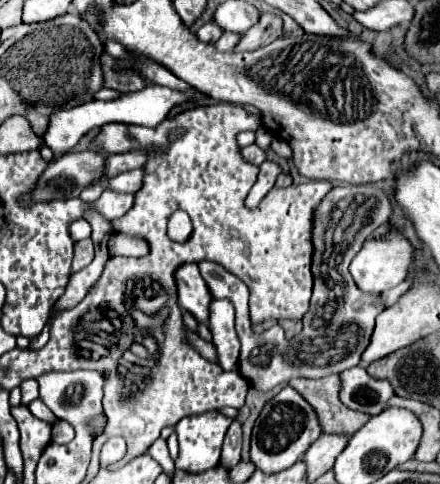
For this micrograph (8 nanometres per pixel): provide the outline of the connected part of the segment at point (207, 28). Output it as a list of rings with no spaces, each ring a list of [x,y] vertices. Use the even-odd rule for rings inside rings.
[[[211,22],[211,24],[205,24],[205,26],[197,32],[197,38],[199,38],[201,42],[215,42],[215,40],[219,40],[221,34],[223,34],[223,28],[219,28],[215,22]]]

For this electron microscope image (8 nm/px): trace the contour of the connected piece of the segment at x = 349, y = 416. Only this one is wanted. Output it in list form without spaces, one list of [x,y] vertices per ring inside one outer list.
[[[325,376],[325,378],[293,378],[289,382],[305,400],[315,408],[321,428],[327,434],[355,434],[367,420],[363,412],[349,410],[339,400],[339,376]]]

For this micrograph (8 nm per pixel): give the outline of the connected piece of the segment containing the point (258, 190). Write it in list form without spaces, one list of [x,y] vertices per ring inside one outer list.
[[[269,160],[263,162],[259,168],[261,168],[259,180],[257,180],[257,184],[251,188],[251,192],[247,196],[247,206],[249,208],[255,208],[261,202],[261,198],[275,186],[277,176],[281,174],[281,168],[275,162],[269,162]]]

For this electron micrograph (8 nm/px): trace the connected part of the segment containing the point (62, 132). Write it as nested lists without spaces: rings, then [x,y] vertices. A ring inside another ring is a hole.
[[[151,84],[151,86],[147,86],[147,88],[139,90],[139,92],[123,94],[119,98],[115,98],[115,100],[109,100],[109,102],[91,100],[87,104],[81,104],[79,108],[69,108],[69,110],[63,110],[63,112],[55,112],[55,116],[51,116],[51,120],[49,120],[47,132],[43,134],[43,142],[53,150],[53,156],[63,156],[93,128],[101,128],[103,124],[111,124],[111,122],[155,128],[157,124],[161,124],[169,116],[169,112],[175,106],[181,106],[185,102],[201,102],[201,100],[207,100],[207,98],[209,98],[207,94],[203,94],[203,92],[195,90],[195,88],[189,88],[185,92],[175,92],[171,88]]]

